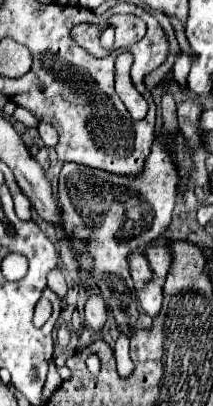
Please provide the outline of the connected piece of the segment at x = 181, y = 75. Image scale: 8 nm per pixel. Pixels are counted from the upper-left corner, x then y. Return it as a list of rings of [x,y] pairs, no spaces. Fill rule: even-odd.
[[[180,50],[178,59],[173,67],[173,80],[183,88],[187,86],[187,77],[191,68],[191,61],[186,52]]]

